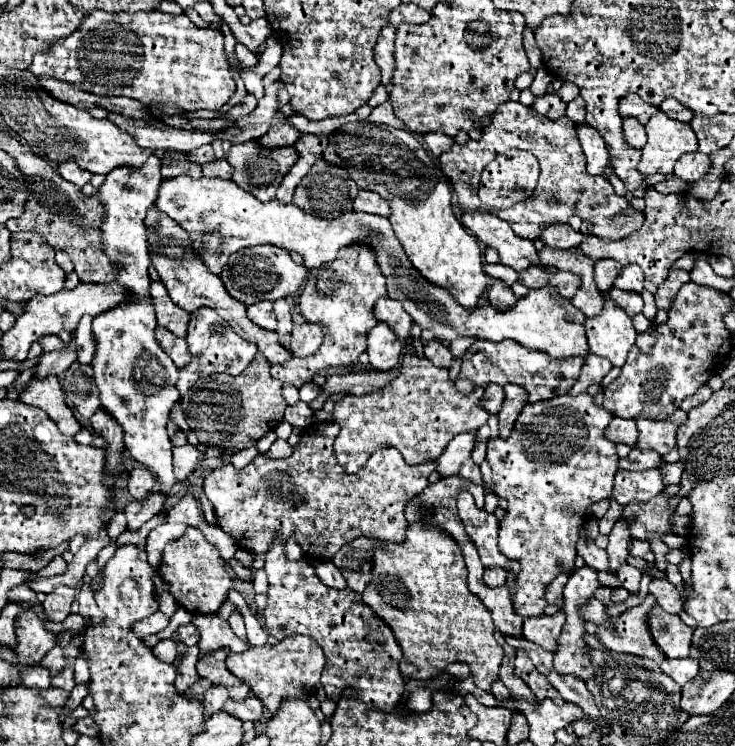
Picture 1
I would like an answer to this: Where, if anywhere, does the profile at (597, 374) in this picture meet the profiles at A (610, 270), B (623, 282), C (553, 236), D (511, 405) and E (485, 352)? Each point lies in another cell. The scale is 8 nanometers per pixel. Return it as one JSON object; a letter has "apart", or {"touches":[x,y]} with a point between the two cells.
{"A":"apart","B":"apart","C":"apart","D":"apart","E":{"touches":[578,376]}}

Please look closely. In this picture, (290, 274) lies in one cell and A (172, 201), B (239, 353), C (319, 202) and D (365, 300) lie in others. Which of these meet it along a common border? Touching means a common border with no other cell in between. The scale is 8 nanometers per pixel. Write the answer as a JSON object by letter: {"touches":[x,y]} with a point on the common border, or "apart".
{"A":{"touches":[274,245]},"B":"apart","C":"apart","D":{"touches":[305,280]}}

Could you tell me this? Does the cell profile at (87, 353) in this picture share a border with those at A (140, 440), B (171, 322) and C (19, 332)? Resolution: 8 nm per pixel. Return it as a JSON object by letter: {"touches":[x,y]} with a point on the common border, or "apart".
{"A":{"touches":[94,340]},"B":"apart","C":{"touches":[77,324]}}

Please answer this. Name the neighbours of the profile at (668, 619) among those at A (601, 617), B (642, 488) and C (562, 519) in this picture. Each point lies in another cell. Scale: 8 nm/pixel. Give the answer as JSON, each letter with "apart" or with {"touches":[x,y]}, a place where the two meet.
{"A":"apart","B":"apart","C":"apart"}

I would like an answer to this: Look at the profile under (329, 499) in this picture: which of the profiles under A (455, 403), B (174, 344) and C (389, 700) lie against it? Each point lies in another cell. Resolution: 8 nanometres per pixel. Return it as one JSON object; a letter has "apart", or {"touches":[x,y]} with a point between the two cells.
{"A":{"touches":[372,454]},"B":"apart","C":{"touches":[272,540]}}

